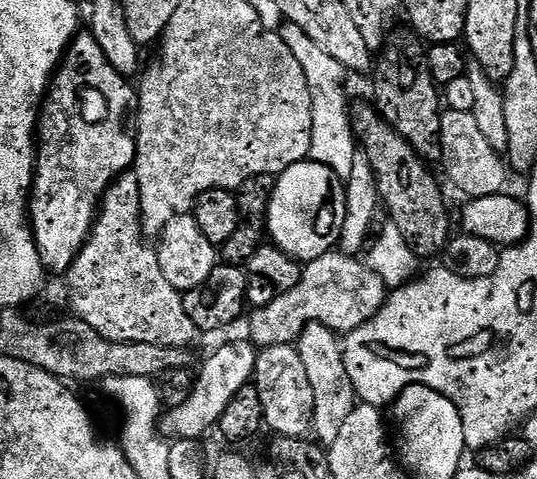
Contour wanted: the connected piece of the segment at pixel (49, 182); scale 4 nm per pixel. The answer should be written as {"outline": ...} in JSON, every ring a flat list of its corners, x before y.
{"outline":[[82,32,75,37,70,43,70,48,66,52,64,59,59,65,53,79,52,85,44,99,44,105,40,111,40,131,36,136,38,144,38,164,34,170,34,188,30,197,28,207,28,217,34,231,34,242,38,245,38,250,42,256,42,265,46,267,51,275,62,274,69,275,72,264,76,260,76,256,80,256,80,252,84,248,90,234,94,231,94,221,98,217,98,211,102,205,103,199,106,197,107,190,127,173,138,161,138,123,136,121,136,111,138,108,138,95,135,87,130,87,131,79,125,74,121,74,114,67,105,55,105,50,101,42,94,37,93,33]]}

